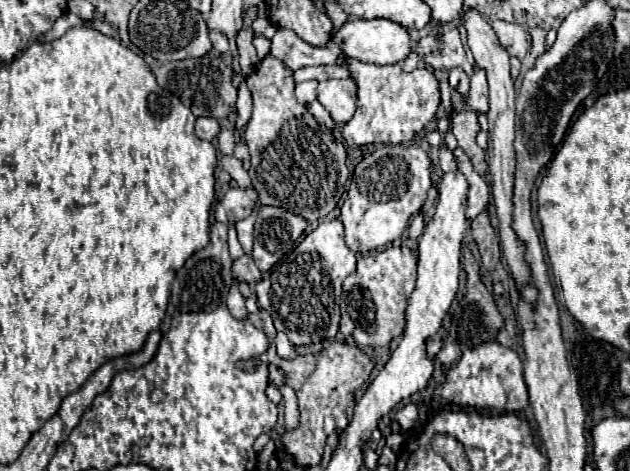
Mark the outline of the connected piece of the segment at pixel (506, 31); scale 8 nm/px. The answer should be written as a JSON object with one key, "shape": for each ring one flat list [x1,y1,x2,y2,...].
{"shape":[[493,21,491,27,497,33,499,43,507,49,509,55,517,59,525,57,525,53,529,51,529,35,525,35,525,29,507,21]]}

